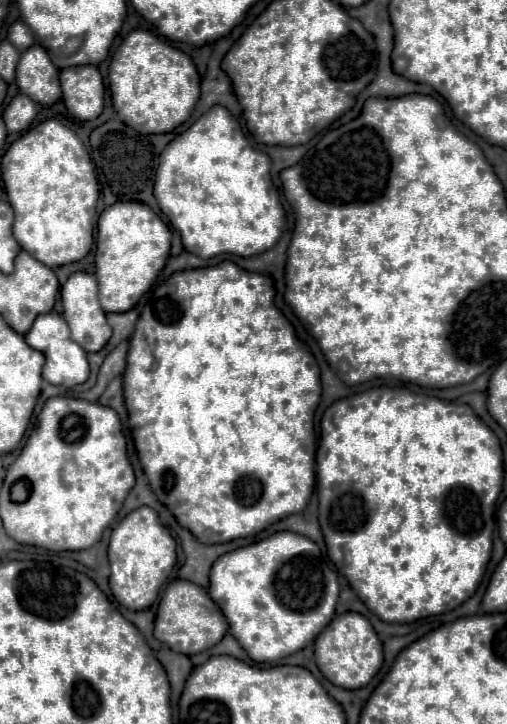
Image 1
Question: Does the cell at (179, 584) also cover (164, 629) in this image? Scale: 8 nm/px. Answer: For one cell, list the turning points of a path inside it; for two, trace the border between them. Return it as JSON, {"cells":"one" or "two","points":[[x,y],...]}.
{"cells":"one","points":[[160,624]]}

